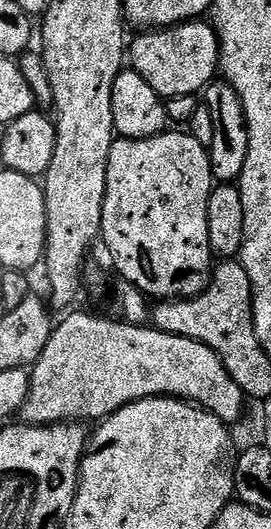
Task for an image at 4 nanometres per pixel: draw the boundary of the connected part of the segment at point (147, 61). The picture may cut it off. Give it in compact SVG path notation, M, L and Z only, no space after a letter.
M203 19L190 20L187 24L175 24L173 28L148 30L130 44L131 67L150 82L150 86L162 97L196 96L203 93L213 80L217 79L220 67L220 39L216 37L215 27Z

